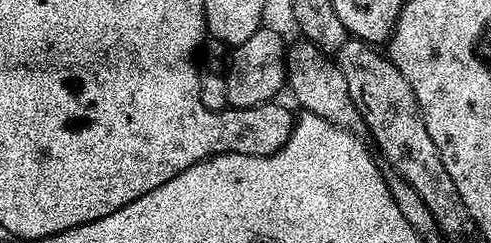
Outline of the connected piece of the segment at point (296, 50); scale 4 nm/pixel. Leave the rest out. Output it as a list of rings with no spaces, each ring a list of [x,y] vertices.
[[[302,38],[296,41],[295,45],[292,43],[287,49],[286,87],[289,92],[291,88],[300,109],[317,114],[317,118],[325,118],[330,124],[336,124],[338,128],[345,128],[348,132],[366,133],[365,122],[357,106],[353,106],[353,98],[349,98],[349,86],[345,86],[345,76],[341,74],[338,64],[313,42]]]

